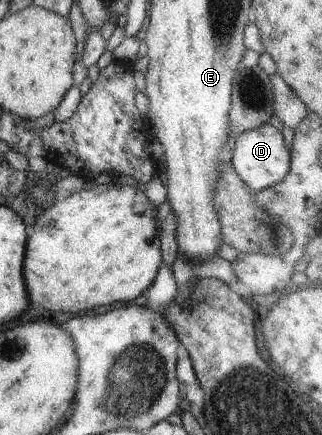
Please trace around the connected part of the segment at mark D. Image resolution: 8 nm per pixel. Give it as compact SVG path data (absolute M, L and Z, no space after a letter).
M270 122L242 132L235 139L232 148L233 156L230 165L252 191L262 191L282 181L288 175L291 153L286 147L281 131L272 126Z

